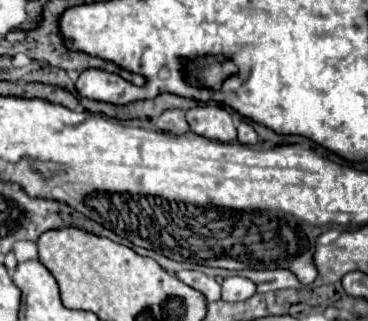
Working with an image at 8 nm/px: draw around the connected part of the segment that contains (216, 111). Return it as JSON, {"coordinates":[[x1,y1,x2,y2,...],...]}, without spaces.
{"coordinates":[[199,106,195,110,189,110,187,122,191,126,191,132,209,136,211,140,229,142,237,138,237,128,231,114,219,106]]}

